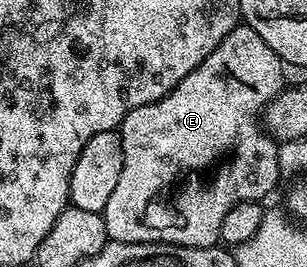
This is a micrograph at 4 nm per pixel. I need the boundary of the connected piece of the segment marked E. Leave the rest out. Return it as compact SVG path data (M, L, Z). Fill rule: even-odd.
M239 26L231 30L224 38L224 42L220 42L220 46L216 46L216 50L212 50L212 54L208 54L208 58L204 58L204 62L200 62L200 66L196 66L196 70L192 70L192 74L188 74L188 78L180 81L164 98L131 110L122 119L120 129L122 138L120 182L116 182L116 190L112 190L112 198L108 198L108 206L102 211L107 237L113 242L128 242L129 244L175 244L176 246L213 248L221 241L221 227L224 226L224 218L232 210L232 206L249 200L265 201L265 196L277 186L280 180L279 145L275 137L264 127L263 121L262 124L258 121L258 115L261 112L263 115L268 106L277 99L279 92L283 91L282 71L284 71L284 65L280 57L272 50L272 46L268 46L268 42L264 42L264 38L256 34L256 30Z

